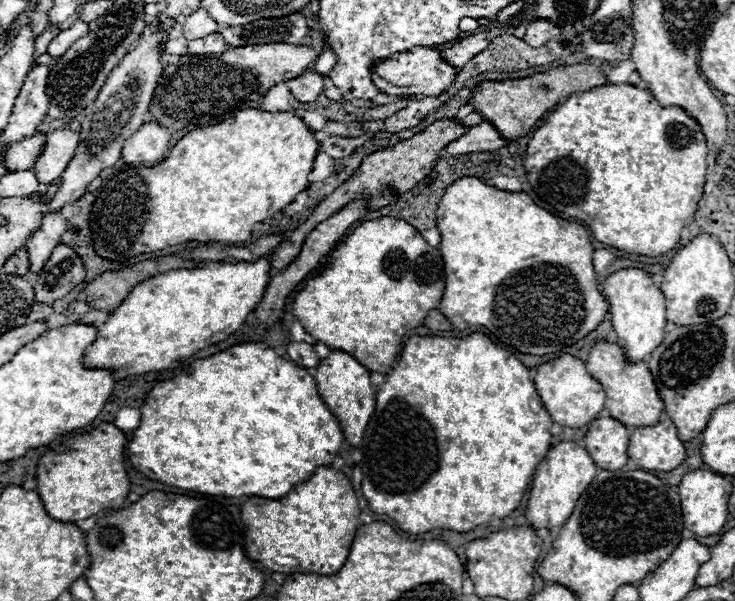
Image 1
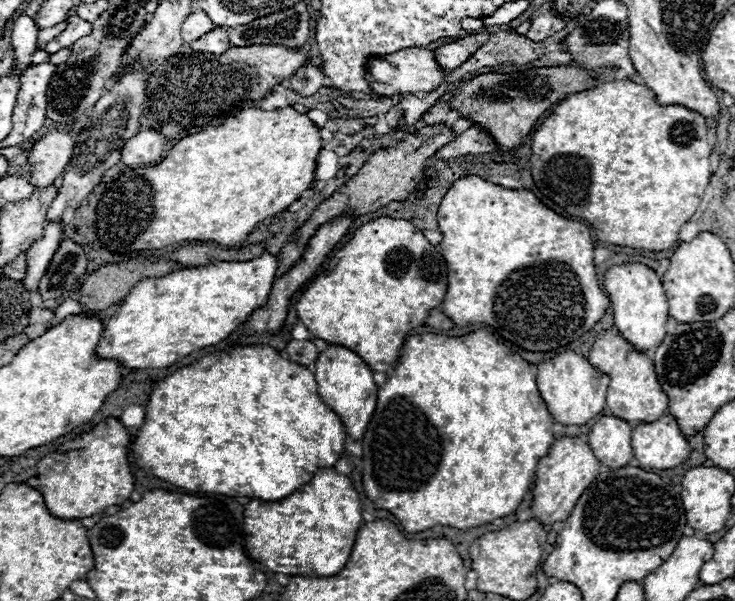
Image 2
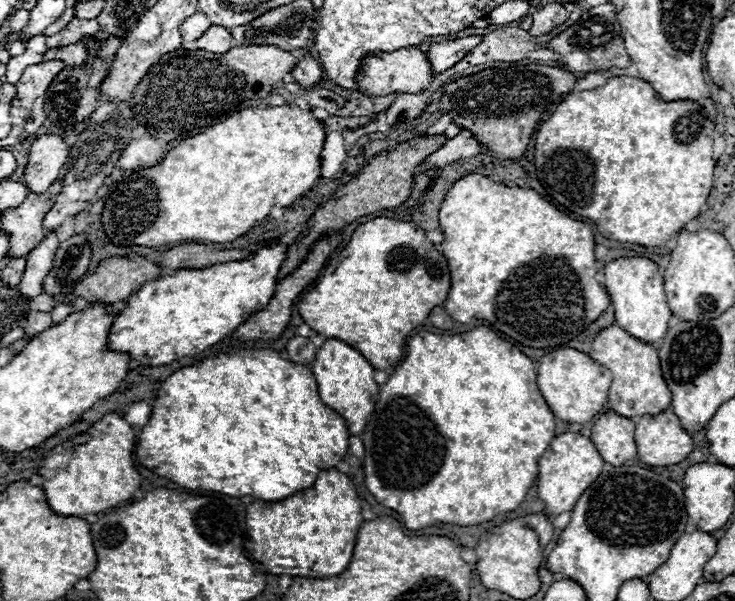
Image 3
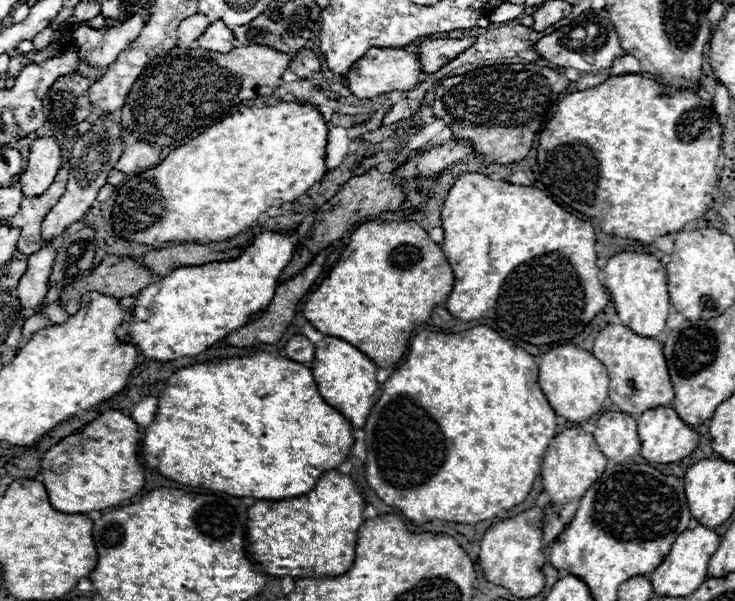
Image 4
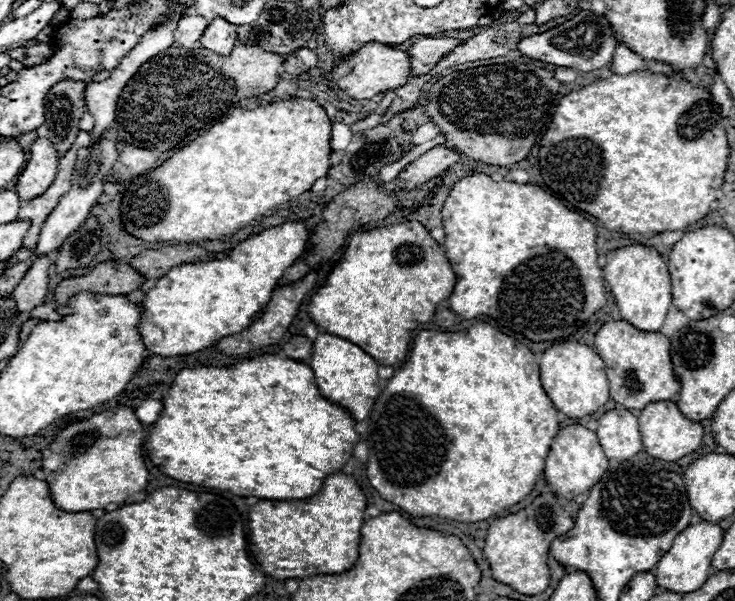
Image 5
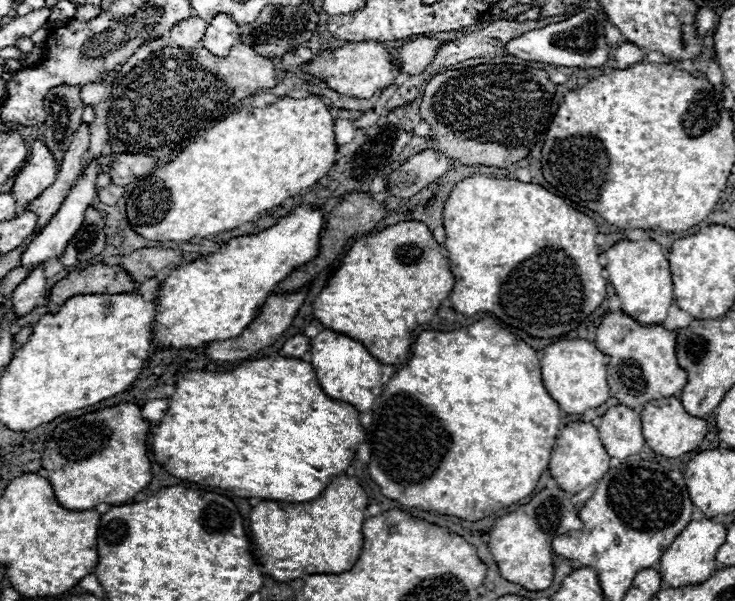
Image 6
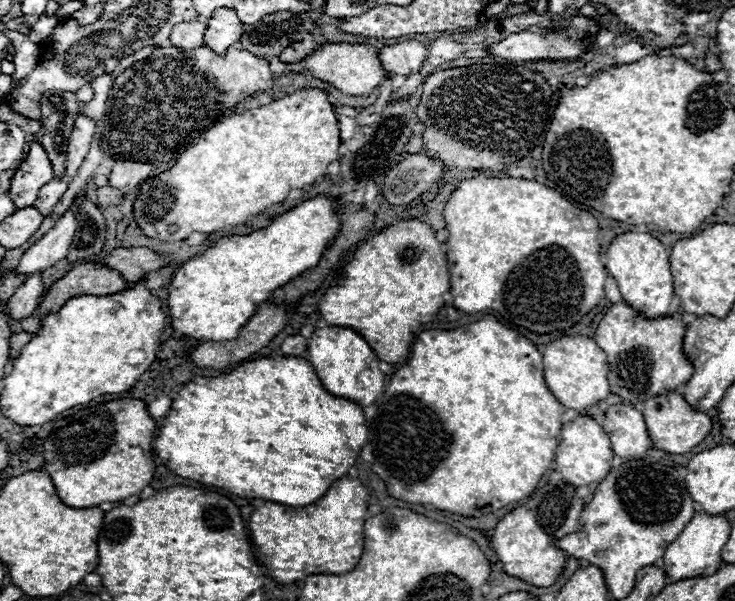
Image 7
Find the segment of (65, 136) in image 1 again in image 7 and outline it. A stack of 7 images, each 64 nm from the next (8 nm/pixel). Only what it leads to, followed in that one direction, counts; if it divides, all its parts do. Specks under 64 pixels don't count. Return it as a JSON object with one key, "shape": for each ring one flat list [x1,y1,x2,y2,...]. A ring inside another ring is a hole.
{"shape":[[32,142,30,150,16,170,12,178,12,186,8,190,10,200,14,200,16,208,32,206,38,198,38,192,42,186,46,186,54,178,54,170,50,164,50,158,40,142]]}

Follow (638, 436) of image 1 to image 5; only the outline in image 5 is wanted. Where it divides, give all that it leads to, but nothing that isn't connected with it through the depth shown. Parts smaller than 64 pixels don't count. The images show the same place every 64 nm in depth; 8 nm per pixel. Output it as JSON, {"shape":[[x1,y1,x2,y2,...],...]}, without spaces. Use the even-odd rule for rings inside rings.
{"shape":[[674,402,648,404,640,412,638,422,640,422,640,436,642,436,642,444,644,444,646,454,650,454,652,458,658,458,658,460,666,460,666,462,678,460,678,458,694,452,700,446,702,434,704,434,704,428,698,422,684,418]]}

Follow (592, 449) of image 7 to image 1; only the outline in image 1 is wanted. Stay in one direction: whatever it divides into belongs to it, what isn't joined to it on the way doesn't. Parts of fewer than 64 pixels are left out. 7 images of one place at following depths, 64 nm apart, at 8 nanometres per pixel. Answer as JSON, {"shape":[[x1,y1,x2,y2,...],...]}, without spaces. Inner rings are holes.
{"shape":[[560,442,550,448,548,456,538,464,534,478,532,478,532,488,530,488,530,498,526,504,526,520,534,530,552,530,556,526,564,526,564,522,570,518,578,498,582,492,588,488,590,480,596,476,598,468,594,466,592,458,584,448,580,448,576,442]]}

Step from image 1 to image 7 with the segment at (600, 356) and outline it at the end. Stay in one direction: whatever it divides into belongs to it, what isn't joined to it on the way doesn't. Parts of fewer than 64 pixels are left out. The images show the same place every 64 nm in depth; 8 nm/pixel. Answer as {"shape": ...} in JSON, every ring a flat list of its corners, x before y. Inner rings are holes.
{"shape":[[618,302,606,312,596,330,596,344,608,356,608,384,610,390,624,400,638,404,654,398,658,394,676,390,690,380,692,368,682,354,684,324,680,322,680,312,676,318,642,318,626,302]]}

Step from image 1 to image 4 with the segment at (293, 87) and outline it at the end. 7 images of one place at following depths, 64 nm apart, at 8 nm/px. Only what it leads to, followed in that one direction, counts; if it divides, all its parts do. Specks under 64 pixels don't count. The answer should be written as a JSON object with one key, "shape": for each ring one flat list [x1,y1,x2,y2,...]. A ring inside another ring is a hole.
{"shape":[[302,48,296,58,290,62,290,70,298,76,298,78,310,78,314,72,320,72,320,60,312,50]]}

